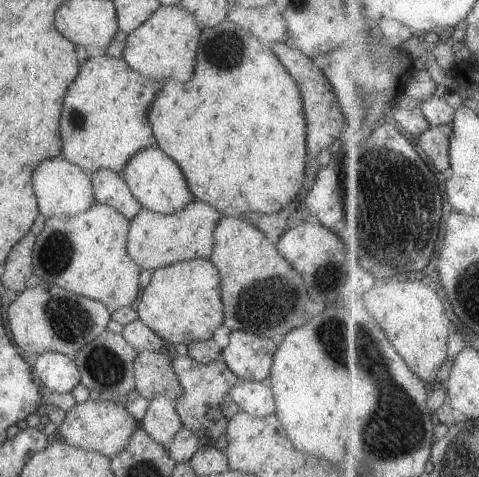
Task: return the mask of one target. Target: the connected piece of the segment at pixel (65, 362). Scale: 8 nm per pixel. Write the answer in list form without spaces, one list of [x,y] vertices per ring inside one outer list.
[[[44,352],[38,355],[33,371],[47,390],[55,393],[71,393],[80,385],[80,374],[72,357],[61,353]]]

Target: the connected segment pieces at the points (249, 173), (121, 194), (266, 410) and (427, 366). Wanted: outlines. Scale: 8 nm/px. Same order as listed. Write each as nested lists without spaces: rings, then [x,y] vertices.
[[[225,18],[211,28],[200,30],[200,39],[195,55],[193,80],[178,83],[173,79],[167,79],[161,82],[161,85],[160,91],[148,110],[148,121],[152,128],[152,135],[157,140],[159,148],[171,160],[175,160],[177,166],[181,168],[181,172],[183,172],[183,176],[187,180],[188,190],[191,190],[191,194],[193,194],[195,200],[211,204],[221,215],[237,217],[251,211],[263,213],[264,215],[279,212],[281,208],[284,208],[287,203],[295,198],[295,194],[299,192],[299,188],[303,184],[303,170],[305,170],[305,115],[299,89],[291,76],[287,76],[285,67],[270,51],[267,44],[261,43],[253,33]]]
[[[97,169],[89,175],[95,202],[113,207],[128,221],[141,210],[140,202],[118,174],[109,169]]]
[[[245,381],[232,386],[228,396],[241,411],[255,418],[273,414],[276,410],[274,396],[267,381]]]
[[[415,280],[415,282],[391,282],[385,286],[375,286],[371,292],[365,294],[366,306],[369,312],[379,320],[381,328],[385,330],[394,347],[407,361],[412,369],[431,385],[437,380],[441,364],[447,361],[447,346],[449,334],[453,332],[451,320],[447,318],[447,308],[439,294]]]

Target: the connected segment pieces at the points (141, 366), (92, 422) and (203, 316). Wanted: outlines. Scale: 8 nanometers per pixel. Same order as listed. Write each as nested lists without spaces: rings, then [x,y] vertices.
[[[139,351],[132,362],[134,389],[145,400],[161,395],[175,400],[182,393],[182,384],[177,378],[172,364],[164,354]]]
[[[87,399],[82,403],[75,403],[65,412],[64,419],[57,424],[64,441],[75,448],[95,451],[107,458],[120,453],[127,445],[132,432],[139,426],[121,403],[109,400]]]
[[[193,259],[159,267],[151,272],[149,284],[141,290],[134,308],[138,319],[167,344],[175,346],[211,339],[213,331],[224,319],[217,267],[213,266],[209,259]]]

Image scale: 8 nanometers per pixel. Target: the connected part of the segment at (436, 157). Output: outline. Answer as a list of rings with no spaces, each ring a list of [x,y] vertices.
[[[451,125],[429,127],[420,137],[418,144],[437,170],[450,168],[450,144],[454,128]]]

